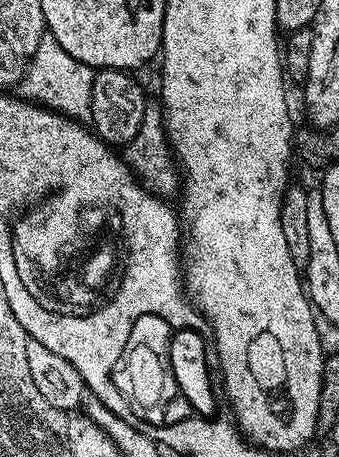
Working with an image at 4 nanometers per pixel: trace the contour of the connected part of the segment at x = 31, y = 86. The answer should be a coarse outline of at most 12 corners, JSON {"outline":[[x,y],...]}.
{"outline":[[47,33],[19,95],[85,121],[94,68]]}

